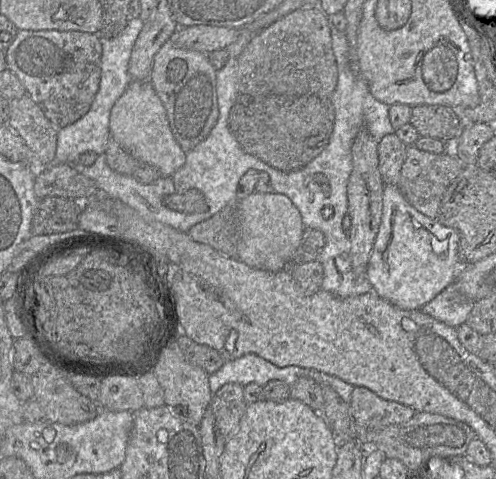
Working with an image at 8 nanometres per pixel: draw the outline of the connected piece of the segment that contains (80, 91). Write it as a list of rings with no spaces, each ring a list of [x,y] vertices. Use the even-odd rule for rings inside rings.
[[[18,30],[5,51],[6,66],[59,129],[74,123],[89,111],[101,81],[102,50],[101,39],[88,32]]]

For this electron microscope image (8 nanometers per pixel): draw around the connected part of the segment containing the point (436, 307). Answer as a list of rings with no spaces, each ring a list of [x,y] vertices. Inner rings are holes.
[[[453,282],[420,310],[448,326],[457,328],[466,323],[473,306],[474,302],[460,293]]]

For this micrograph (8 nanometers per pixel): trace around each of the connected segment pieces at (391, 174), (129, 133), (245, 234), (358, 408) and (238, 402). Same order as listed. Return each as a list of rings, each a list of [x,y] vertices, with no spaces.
[[[395,133],[385,135],[378,142],[379,171],[385,185],[398,185],[407,147]]]
[[[150,80],[132,81],[111,110],[110,138],[142,164],[156,167],[162,176],[172,176],[186,160],[186,152],[175,140],[166,109]]]
[[[257,193],[238,200],[237,225],[239,241],[237,259],[244,264],[269,272],[279,272],[297,260],[305,227],[301,214],[292,201],[280,193]]]
[[[354,387],[348,405],[355,424],[369,431],[405,423],[416,413],[413,408],[385,400],[365,387]]]
[[[238,383],[224,384],[213,395],[210,403],[216,424],[226,440],[237,432],[248,406],[244,401],[243,388]]]

